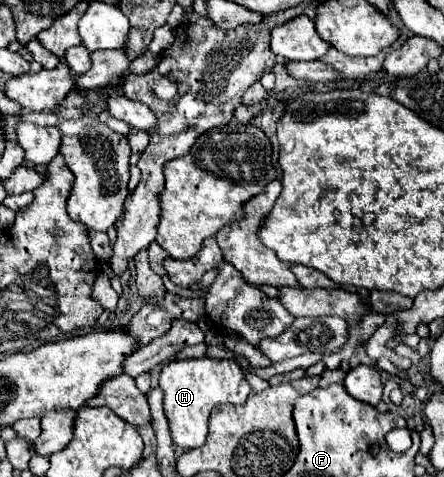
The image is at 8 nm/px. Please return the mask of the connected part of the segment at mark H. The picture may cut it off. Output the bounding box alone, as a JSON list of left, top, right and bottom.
[160,358,250,450]

